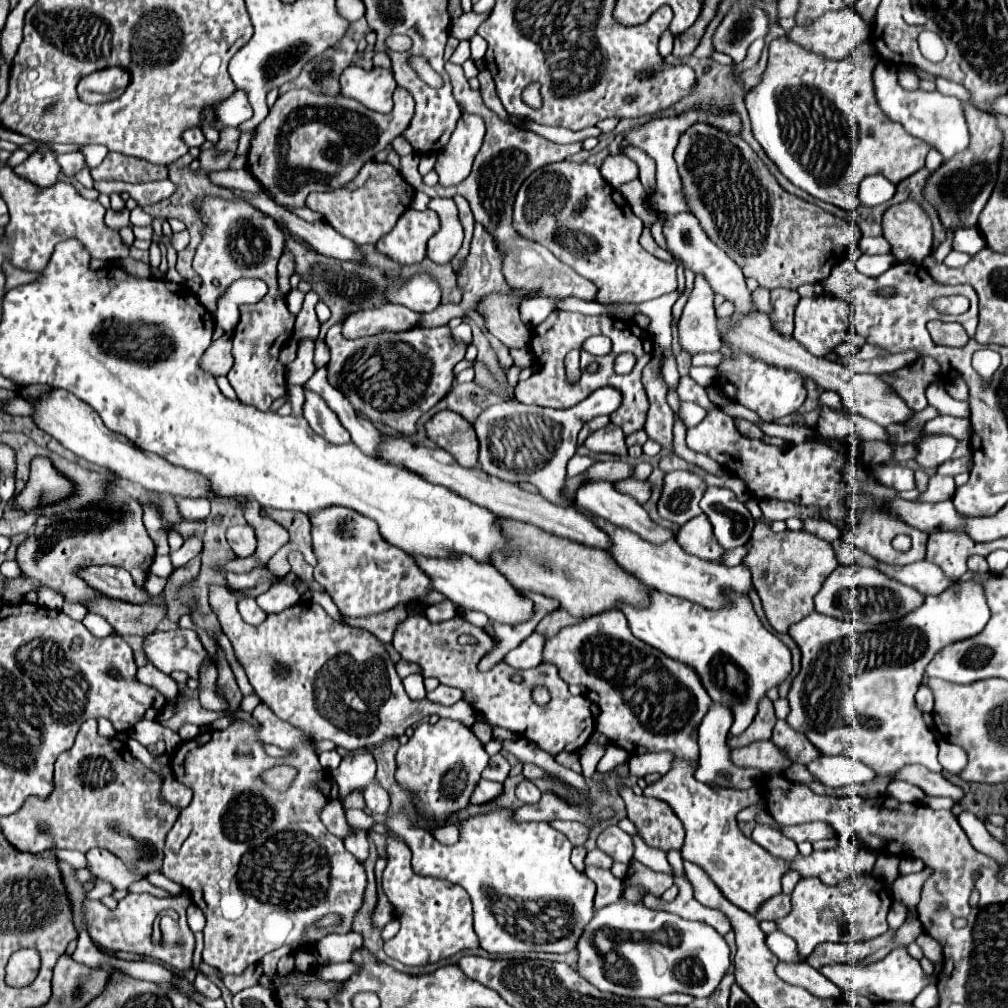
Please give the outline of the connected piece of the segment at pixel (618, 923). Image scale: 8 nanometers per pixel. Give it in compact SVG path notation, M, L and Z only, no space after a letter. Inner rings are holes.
M624 900L620 904L610 904L608 908L602 908L594 914L594 918L588 922L588 928L584 928L578 954L578 972L586 980L590 980L602 992L628 998L660 998L670 992L706 998L718 988L720 980L730 968L730 948L724 936L720 936L706 922L686 920L672 912L652 910L640 902L634 904ZM602 928L624 930L630 934L630 940L618 942L618 958L610 964L600 956L594 944L594 934Z

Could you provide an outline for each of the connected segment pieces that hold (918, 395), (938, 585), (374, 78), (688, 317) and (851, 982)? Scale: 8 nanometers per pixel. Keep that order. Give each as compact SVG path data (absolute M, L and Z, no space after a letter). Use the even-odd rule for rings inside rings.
M919 358L912 368L902 368L892 376L882 376L900 396L908 402L910 408L916 412L924 410L928 406L926 400L926 386L930 382L936 382L938 376L938 364L932 358Z
M928 560L912 562L906 566L896 566L896 564L886 564L878 562L876 566L880 572L884 572L888 578L894 578L906 586L916 588L920 594L942 594L946 588L950 588L954 582L946 578L942 568Z
M348 66L340 76L340 96L352 98L362 106L380 114L392 112L394 88L396 88L394 76L378 66L374 66L372 70Z
M696 276L694 290L678 322L680 346L690 356L700 352L716 352L722 346L720 334L716 328L712 300L714 300L714 292L710 284L702 276Z
M898 948L892 950L890 954L886 954L882 960L876 960L872 964L866 966L854 966L854 964L834 964L834 966L824 966L820 968L820 972L832 980L838 988L842 988L844 992L856 992L860 996L870 998L874 1004L876 1002L914 1002L914 998L928 986L934 982L934 978L930 978L918 960L914 960L906 948Z

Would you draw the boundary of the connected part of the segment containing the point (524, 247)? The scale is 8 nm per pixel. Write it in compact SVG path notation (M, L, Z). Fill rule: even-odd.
M454 36L448 38L446 44L446 72L450 74L450 82L454 88L454 98L460 104L462 112L470 112L470 114L478 114L484 118L486 122L486 136L484 136L484 144L474 160L474 168L470 172L470 176L466 180L462 180L458 186L454 188L444 188L444 186L424 186L422 178L418 174L418 156L416 154L408 154L400 158L400 174L404 176L404 180L414 188L414 190L422 190L424 194L428 194L430 198L452 198L452 194L460 194L468 200L472 214L476 218L476 222L480 222L486 232L496 240L498 248L504 250L502 254L502 274L508 282L510 288L524 288L524 290L538 290L540 296L556 296L556 298L564 298L564 296L576 296L582 300L594 300L598 294L598 288L582 278L580 274L576 274L568 264L562 264L548 248L544 248L542 244L536 244L534 240L528 240L524 236L520 236L514 226L512 226L512 208L514 208L514 198L516 192L520 188L520 184L538 168L552 164L552 162L562 162L564 158L576 154L582 150L582 142L576 144L556 144L550 142L526 128L516 128L514 124L504 124L496 114L492 114L488 108L484 108L484 102L480 98L480 92L470 90L468 80L464 76L462 66L456 66L450 62L452 52L456 50L458 40Z

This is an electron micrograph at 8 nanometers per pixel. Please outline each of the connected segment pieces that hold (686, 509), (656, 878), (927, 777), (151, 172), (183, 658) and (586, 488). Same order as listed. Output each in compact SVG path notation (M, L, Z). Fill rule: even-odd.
M668 472L664 476L662 496L658 500L658 514L662 520L678 526L686 524L700 514L700 500L706 492L706 484L692 472Z
M630 860L628 864L628 872L622 880L624 884L632 886L632 888L642 888L644 894L652 894L656 898L660 898L674 882L672 882L672 874L664 874L664 872L654 872L648 866L644 866L638 860Z
M908 766L904 772L900 772L900 776L896 776L896 780L906 780L906 782L922 788L926 792L926 796L948 796L952 800L964 798L964 790L960 786L952 784L942 774L928 772L926 768L920 768L920 766Z
M108 152L104 162L90 170L96 182L100 180L122 180L122 182L152 182L168 178L166 166L156 166L146 160L138 160L132 156L124 156L118 152Z
M156 630L154 634L146 636L144 650L148 660L164 674L182 670L194 680L200 680L200 666L212 662L210 652L204 648L194 630Z
M600 480L586 482L576 492L576 504L582 506L582 508L586 508L588 512L592 512L594 516L598 516L598 518L602 518L602 520L618 526L618 528L626 528L626 530L638 534L642 540L648 540L650 544L660 546L660 544L664 544L668 540L676 540L676 532L672 532L670 528L666 528L666 526L658 524L656 520L652 520L648 516L648 512L632 496L626 496L622 492L616 492L610 482L600 482Z

